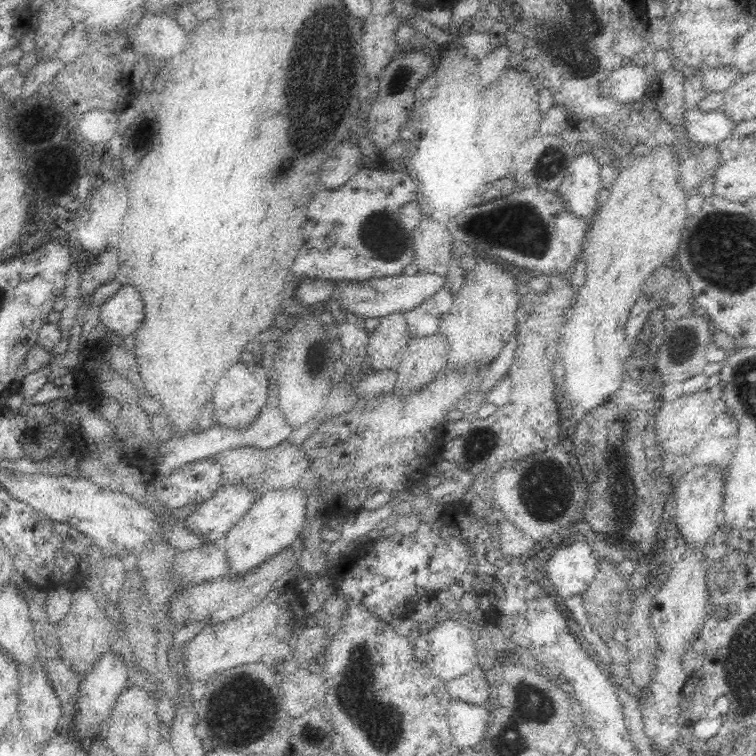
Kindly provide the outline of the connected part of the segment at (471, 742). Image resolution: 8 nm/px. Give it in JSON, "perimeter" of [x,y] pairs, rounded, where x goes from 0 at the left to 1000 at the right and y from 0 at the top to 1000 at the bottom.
{"perimeter":[[[597,923],[591,948],[599,976],[599,992],[619,987],[634,988],[647,951],[647,942],[639,933],[619,931]]]}

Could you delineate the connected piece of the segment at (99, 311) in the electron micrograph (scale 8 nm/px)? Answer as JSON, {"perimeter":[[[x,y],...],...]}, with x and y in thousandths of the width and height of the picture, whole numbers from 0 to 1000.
{"perimeter":[[[164,373],[156,386],[126,409],[124,418],[134,429],[134,438],[152,439],[172,451],[190,421],[190,406],[180,380]]]}

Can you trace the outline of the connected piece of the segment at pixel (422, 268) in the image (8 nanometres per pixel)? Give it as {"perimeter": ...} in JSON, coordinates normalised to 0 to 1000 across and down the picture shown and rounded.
{"perimeter":[[[569,286],[557,287],[546,304],[548,347],[552,360],[590,362],[601,317],[590,296]]]}

